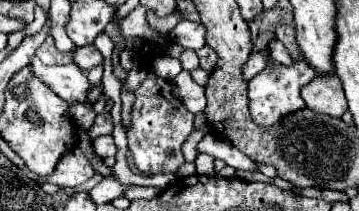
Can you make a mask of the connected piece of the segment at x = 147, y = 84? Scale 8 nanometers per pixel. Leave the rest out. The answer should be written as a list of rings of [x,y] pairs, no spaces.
[[[149,73],[135,91],[135,105],[131,111],[131,129],[127,131],[127,139],[135,165],[145,175],[175,173],[175,161],[185,161],[181,145],[193,129],[193,113],[189,113],[187,107],[171,93],[171,81],[159,79],[153,73]]]

